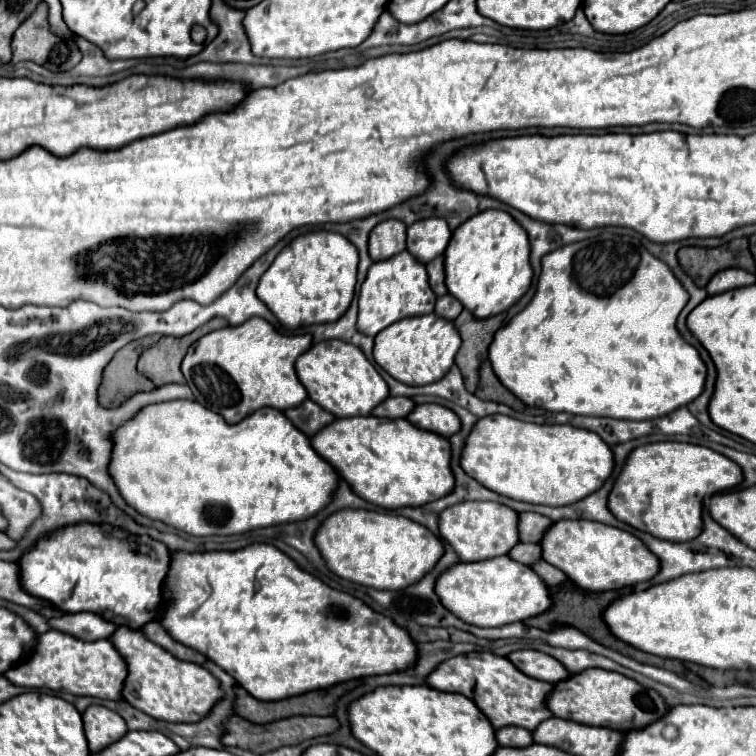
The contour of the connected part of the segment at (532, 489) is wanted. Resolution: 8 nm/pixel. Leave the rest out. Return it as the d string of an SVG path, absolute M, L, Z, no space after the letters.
M489 415L475 423L461 455L461 467L487 489L535 505L573 505L601 489L611 477L615 457L593 431L571 425L535 425L507 415Z

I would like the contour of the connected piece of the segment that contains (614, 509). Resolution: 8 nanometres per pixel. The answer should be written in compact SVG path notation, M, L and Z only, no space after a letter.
M661 441L637 447L609 493L611 513L641 531L667 541L691 541L703 529L703 501L715 493L735 489L743 481L743 471L735 461L713 449Z

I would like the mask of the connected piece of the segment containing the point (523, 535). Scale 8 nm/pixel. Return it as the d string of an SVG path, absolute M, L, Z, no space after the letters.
M537 513L519 515L519 539L523 543L541 543L541 539L549 527L551 527L549 517L543 517Z

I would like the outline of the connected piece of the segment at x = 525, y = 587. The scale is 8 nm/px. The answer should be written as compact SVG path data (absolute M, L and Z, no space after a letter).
M495 557L491 561L477 563L457 563L437 579L437 595L453 615L479 627L499 627L525 621L545 613L553 605L545 581L529 565L519 565L509 557Z

